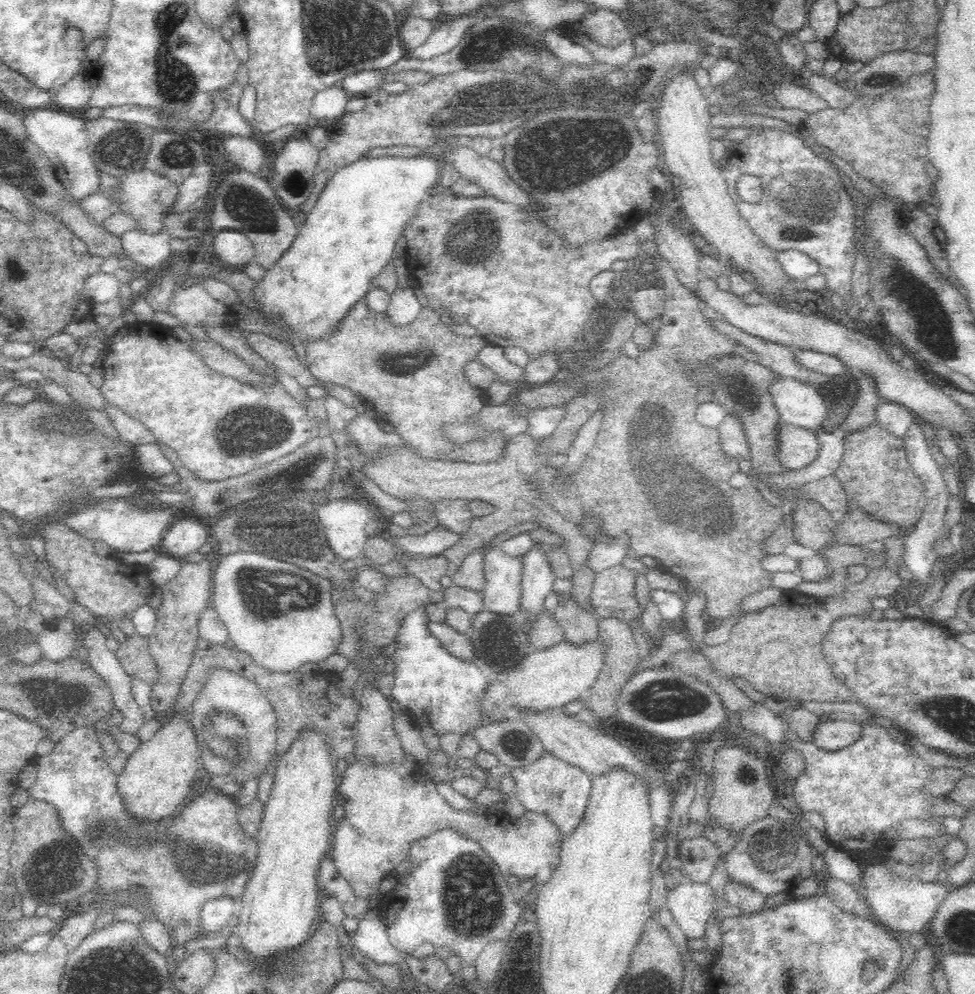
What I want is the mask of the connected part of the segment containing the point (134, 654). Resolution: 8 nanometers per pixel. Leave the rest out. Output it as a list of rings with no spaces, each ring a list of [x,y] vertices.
[[[134,634],[120,646],[116,658],[128,676],[154,686],[158,680],[158,668],[154,666],[148,650],[150,650],[150,638]]]

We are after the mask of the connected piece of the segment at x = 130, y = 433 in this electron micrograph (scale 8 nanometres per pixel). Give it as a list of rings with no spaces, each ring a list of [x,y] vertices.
[[[108,404],[108,418],[112,420],[112,426],[116,428],[118,436],[120,436],[126,444],[130,444],[132,448],[144,446],[144,444],[162,446],[162,444],[144,428],[144,424],[140,424],[140,422],[136,422],[136,420],[128,418],[124,412],[116,410],[116,408],[110,406],[110,404]]]

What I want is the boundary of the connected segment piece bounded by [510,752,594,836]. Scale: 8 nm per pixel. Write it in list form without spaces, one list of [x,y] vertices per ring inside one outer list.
[[[544,752],[544,756],[536,760],[536,764],[514,768],[510,776],[516,782],[514,794],[518,802],[526,808],[526,814],[528,812],[544,814],[550,818],[552,824],[558,826],[558,832],[562,836],[572,836],[572,832],[578,828],[578,824],[582,822],[588,810],[588,800],[590,800],[592,782],[594,782],[588,774],[584,774],[580,768],[574,768],[570,764],[556,760],[550,752]]]

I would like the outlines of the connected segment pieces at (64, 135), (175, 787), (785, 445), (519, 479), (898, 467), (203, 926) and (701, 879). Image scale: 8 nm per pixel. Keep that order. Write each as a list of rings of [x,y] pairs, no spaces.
[[[26,108],[20,114],[22,128],[26,130],[28,140],[42,150],[42,154],[50,160],[58,180],[64,184],[64,198],[68,202],[84,202],[88,200],[100,186],[100,172],[86,152],[88,132],[86,132],[86,118],[76,118],[66,112],[50,108]]]
[[[186,712],[176,714],[168,720],[166,726],[162,726],[156,736],[148,742],[144,742],[134,754],[130,754],[128,764],[124,766],[122,774],[118,776],[118,796],[122,798],[124,810],[130,814],[132,820],[144,824],[160,824],[184,808],[184,800],[188,798],[190,790],[200,780],[202,772],[202,752],[198,750],[196,736],[186,722]]]
[[[784,424],[780,426],[780,464],[788,470],[800,470],[816,460],[820,452],[818,438],[802,428]]]
[[[526,434],[514,436],[506,448],[506,454],[502,460],[494,462],[494,464],[468,464],[468,462],[440,462],[440,460],[426,460],[426,458],[418,458],[414,454],[408,454],[404,450],[398,450],[394,454],[388,454],[382,458],[382,462],[364,466],[364,458],[362,452],[358,454],[360,458],[360,468],[362,474],[370,480],[376,482],[386,494],[398,498],[400,502],[412,502],[412,504],[426,504],[430,508],[438,508],[440,502],[446,500],[484,500],[488,504],[494,506],[494,512],[482,518],[474,518],[472,526],[468,526],[462,532],[462,540],[458,544],[454,544],[452,548],[444,550],[442,556],[446,556],[450,560],[448,566],[448,578],[454,576],[454,572],[460,568],[460,564],[466,560],[466,556],[474,554],[480,546],[484,546],[488,540],[496,538],[498,534],[506,532],[508,528],[514,528],[516,524],[522,522],[536,522],[542,526],[542,530],[550,530],[554,534],[558,534],[562,538],[562,548],[568,554],[570,566],[572,566],[572,582],[574,588],[570,592],[570,596],[574,598],[576,606],[582,608],[586,614],[590,614],[598,624],[602,618],[596,616],[596,608],[590,602],[592,596],[592,588],[596,582],[596,572],[590,568],[588,564],[588,556],[590,550],[594,548],[594,544],[590,544],[580,532],[578,526],[568,522],[564,516],[560,516],[558,512],[554,512],[552,508],[544,506],[538,496],[534,486],[530,484],[530,478],[548,462],[548,456],[536,456],[536,448],[540,446],[540,442],[530,440]]]
[[[878,422],[860,434],[844,440],[844,458],[834,476],[842,482],[848,494],[848,506],[866,512],[872,520],[900,528],[912,528],[920,522],[928,504],[926,484],[908,462],[906,446],[900,438],[888,434]]]
[[[216,898],[202,906],[200,910],[200,930],[206,932],[222,932],[226,924],[236,916],[238,904],[230,898]]]
[[[692,838],[684,840],[678,846],[678,856],[682,860],[682,874],[686,882],[692,884],[708,884],[718,862],[720,862],[720,852],[718,844],[712,844],[706,838]]]

